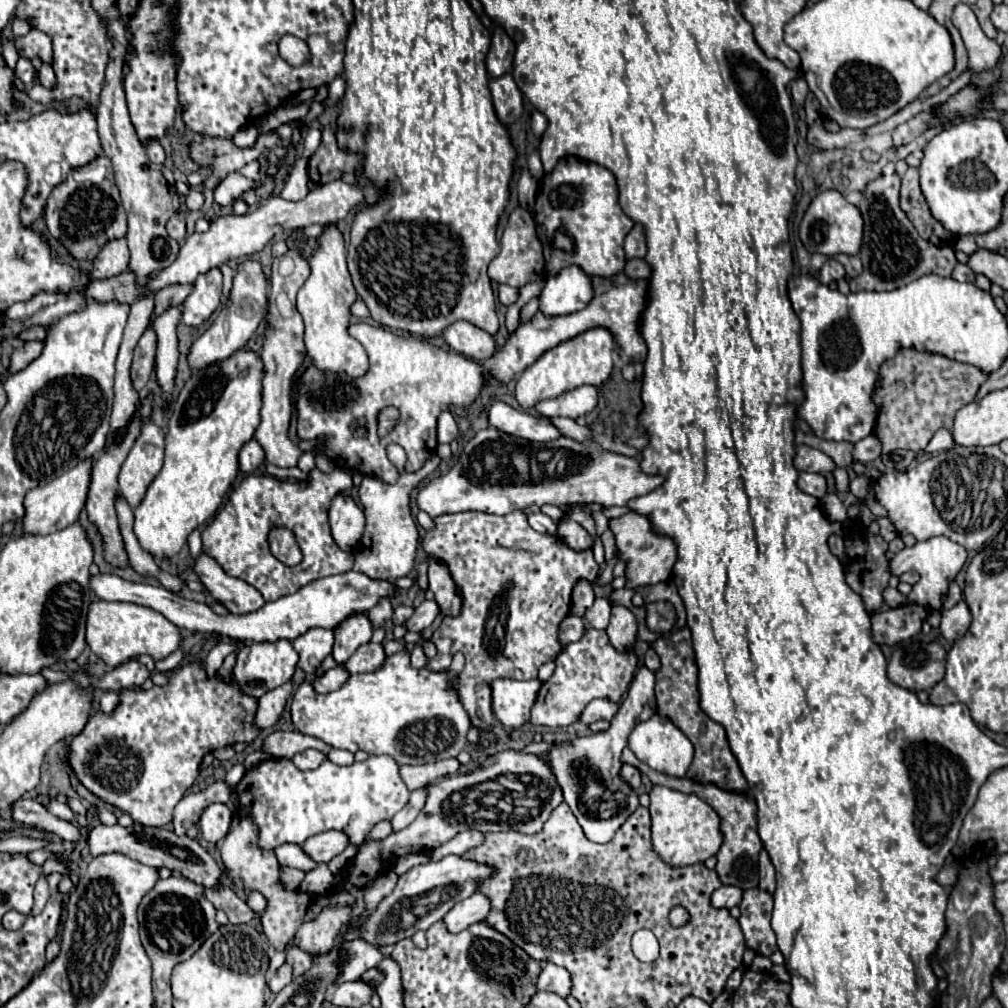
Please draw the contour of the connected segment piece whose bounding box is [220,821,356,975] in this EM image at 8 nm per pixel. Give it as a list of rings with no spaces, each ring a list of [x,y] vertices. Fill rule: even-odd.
[[[238,821],[238,825],[232,827],[232,831],[226,835],[226,839],[220,843],[220,855],[224,861],[224,869],[232,885],[248,889],[248,891],[260,891],[266,897],[266,909],[260,917],[264,935],[268,937],[270,945],[274,945],[278,951],[286,953],[286,963],[294,969],[294,975],[302,975],[310,969],[312,965],[312,955],[304,949],[300,949],[294,941],[298,929],[302,923],[316,919],[324,909],[328,907],[344,907],[344,905],[354,905],[356,897],[344,889],[334,891],[330,895],[308,895],[306,891],[298,889],[286,889],[280,881],[280,863],[272,851],[258,849],[254,845],[254,823],[252,821]]]

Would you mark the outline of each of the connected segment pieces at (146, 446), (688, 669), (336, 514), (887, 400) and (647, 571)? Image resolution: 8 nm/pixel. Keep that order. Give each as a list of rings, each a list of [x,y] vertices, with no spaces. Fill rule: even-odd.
[[[144,421],[134,447],[130,449],[120,475],[118,485],[130,507],[138,507],[146,495],[150,481],[160,473],[164,459],[164,431],[152,421]]]
[[[682,627],[670,635],[662,635],[658,637],[652,645],[650,645],[660,661],[662,667],[656,673],[656,701],[658,701],[658,715],[668,717],[670,721],[674,721],[674,725],[692,741],[696,755],[694,761],[686,773],[688,779],[696,781],[696,777],[702,783],[714,783],[720,789],[728,789],[728,791],[738,791],[738,793],[746,793],[748,791],[748,783],[738,767],[738,761],[734,759],[728,739],[726,739],[726,731],[720,723],[712,721],[702,709],[700,709],[700,693],[698,693],[698,667],[696,667],[696,659],[694,659],[694,649],[692,649],[692,635],[688,627]]]
[[[336,495],[330,505],[332,537],[340,549],[352,551],[364,533],[364,511],[350,495]]]
[[[900,349],[896,357],[880,367],[880,383],[874,401],[880,407],[874,433],[882,441],[884,453],[894,449],[912,449],[922,453],[938,429],[952,429],[958,409],[972,403],[986,375],[972,365],[962,365],[944,355]]]
[[[626,513],[620,519],[610,521],[610,529],[616,537],[616,549],[620,551],[620,559],[626,561],[626,587],[640,587],[640,585],[656,585],[660,581],[666,581],[672,573],[672,567],[678,559],[678,547],[668,535],[660,535],[654,531],[652,521],[646,515],[640,513]]]

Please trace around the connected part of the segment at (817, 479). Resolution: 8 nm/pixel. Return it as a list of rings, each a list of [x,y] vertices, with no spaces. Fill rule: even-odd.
[[[802,471],[798,475],[798,487],[800,487],[800,491],[804,491],[812,497],[818,497],[818,499],[822,499],[826,495],[826,479],[820,473]]]

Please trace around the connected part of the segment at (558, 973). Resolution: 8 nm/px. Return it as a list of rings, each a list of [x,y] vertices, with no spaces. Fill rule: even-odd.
[[[542,963],[542,971],[538,975],[536,987],[540,991],[552,991],[558,993],[560,997],[570,995],[570,975],[566,969],[554,965],[554,963]]]

